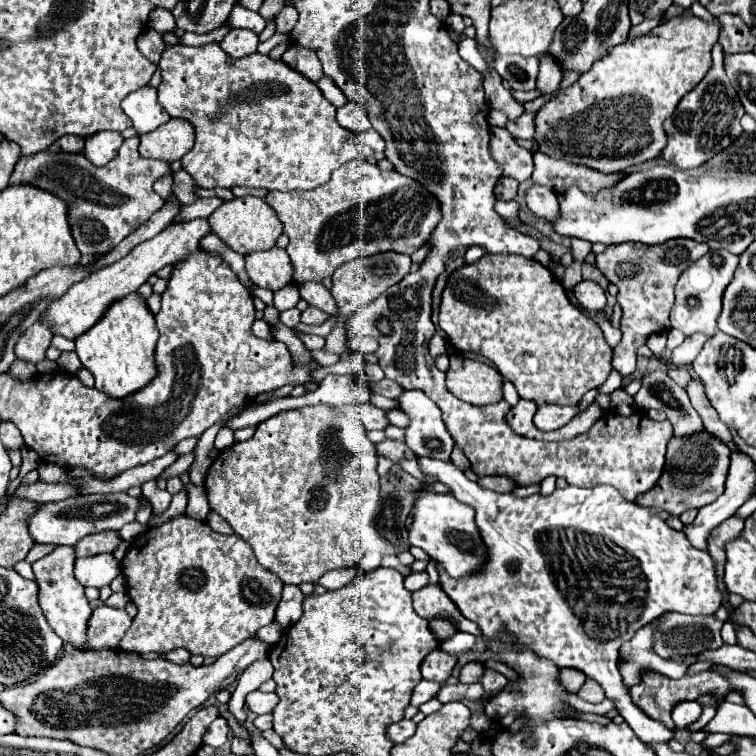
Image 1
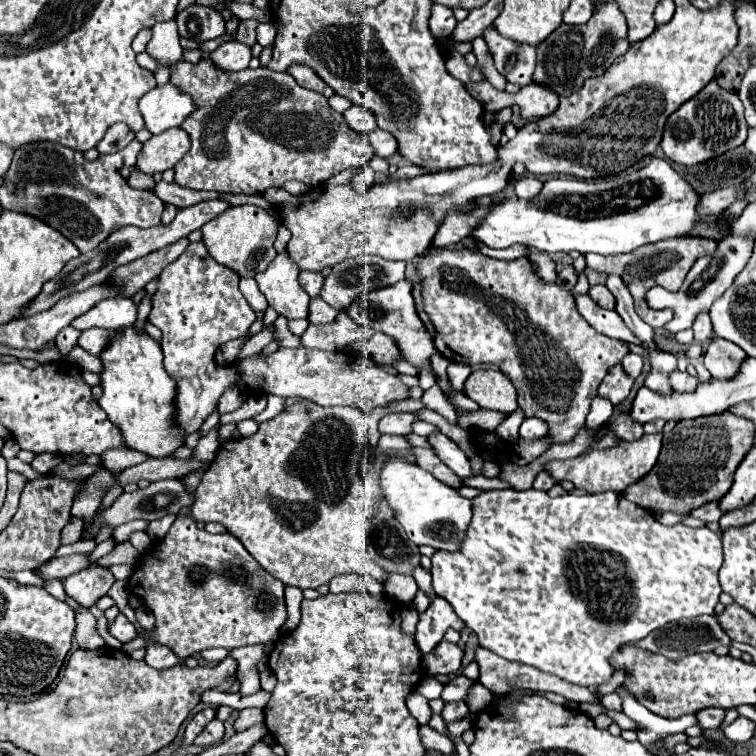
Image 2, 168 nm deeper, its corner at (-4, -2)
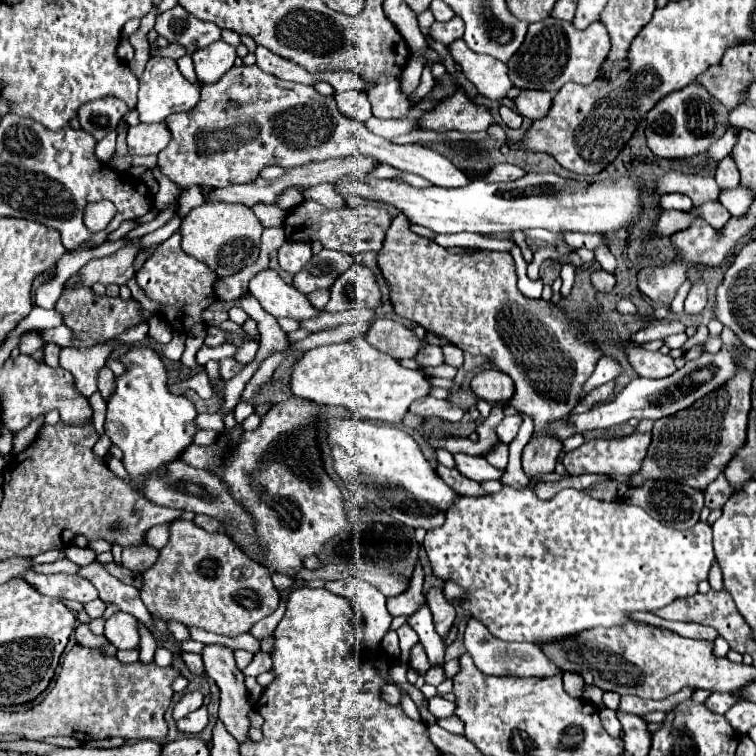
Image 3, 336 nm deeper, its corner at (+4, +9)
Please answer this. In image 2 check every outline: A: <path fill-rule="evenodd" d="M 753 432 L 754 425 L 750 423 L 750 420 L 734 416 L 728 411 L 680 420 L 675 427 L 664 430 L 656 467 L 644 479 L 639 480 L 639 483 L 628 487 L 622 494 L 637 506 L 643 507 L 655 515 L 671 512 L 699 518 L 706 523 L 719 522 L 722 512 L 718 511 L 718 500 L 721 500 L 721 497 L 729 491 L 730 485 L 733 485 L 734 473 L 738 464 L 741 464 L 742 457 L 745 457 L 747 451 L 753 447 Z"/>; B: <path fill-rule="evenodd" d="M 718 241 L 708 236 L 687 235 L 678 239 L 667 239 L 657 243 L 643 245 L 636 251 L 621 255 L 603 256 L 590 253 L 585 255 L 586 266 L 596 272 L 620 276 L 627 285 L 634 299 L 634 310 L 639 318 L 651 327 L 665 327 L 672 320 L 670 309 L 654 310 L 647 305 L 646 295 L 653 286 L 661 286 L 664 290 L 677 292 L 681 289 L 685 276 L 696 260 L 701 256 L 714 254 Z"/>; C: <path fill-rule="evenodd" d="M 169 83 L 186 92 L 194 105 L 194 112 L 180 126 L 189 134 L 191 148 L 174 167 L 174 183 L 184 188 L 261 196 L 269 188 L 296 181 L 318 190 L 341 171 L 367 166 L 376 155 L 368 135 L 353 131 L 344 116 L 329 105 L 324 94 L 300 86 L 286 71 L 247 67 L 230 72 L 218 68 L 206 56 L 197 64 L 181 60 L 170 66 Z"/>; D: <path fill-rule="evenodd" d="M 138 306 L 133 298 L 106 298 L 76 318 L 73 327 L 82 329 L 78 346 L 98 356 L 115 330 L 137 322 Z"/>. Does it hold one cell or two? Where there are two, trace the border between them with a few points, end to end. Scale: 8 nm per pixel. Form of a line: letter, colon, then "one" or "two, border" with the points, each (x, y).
A: two, border (717, 503), (704, 503), (695, 507), (688, 515)
B: one
C: one
D: two, border (82, 331), (88, 327), (96, 326), (107, 328), (111, 333)

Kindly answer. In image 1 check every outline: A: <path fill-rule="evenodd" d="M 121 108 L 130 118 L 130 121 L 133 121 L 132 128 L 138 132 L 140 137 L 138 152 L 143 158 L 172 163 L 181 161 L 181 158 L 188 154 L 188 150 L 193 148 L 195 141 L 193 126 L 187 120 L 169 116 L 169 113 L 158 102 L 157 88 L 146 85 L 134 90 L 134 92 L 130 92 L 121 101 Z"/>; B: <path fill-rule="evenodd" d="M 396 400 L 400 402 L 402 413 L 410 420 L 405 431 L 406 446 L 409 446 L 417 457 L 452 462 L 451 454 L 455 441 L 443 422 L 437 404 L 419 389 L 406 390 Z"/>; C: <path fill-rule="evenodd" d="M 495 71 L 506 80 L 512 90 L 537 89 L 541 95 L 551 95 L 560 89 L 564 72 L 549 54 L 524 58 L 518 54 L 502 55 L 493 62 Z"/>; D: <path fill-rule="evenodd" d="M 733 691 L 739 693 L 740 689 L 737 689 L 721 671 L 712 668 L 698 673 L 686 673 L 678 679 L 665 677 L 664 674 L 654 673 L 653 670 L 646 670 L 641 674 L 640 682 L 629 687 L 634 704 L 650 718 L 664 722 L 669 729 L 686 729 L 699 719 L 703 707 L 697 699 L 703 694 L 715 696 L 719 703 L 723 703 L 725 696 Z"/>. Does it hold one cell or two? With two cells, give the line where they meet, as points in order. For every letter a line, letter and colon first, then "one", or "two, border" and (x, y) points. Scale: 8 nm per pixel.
A: two, border (171, 119), (155, 129), (139, 136)
B: one
C: two, border (539, 57), (535, 79), (536, 88)
D: two, border (696, 701), (681, 701), (672, 709), (671, 718), (674, 728)

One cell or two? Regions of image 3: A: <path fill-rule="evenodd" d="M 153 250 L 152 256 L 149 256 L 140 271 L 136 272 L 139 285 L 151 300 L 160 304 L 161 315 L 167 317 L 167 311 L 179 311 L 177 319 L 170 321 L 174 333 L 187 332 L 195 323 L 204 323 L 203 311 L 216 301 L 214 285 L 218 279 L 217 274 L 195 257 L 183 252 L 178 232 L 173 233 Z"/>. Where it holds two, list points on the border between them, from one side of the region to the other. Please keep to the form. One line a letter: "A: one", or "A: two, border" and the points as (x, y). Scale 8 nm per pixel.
A: one

